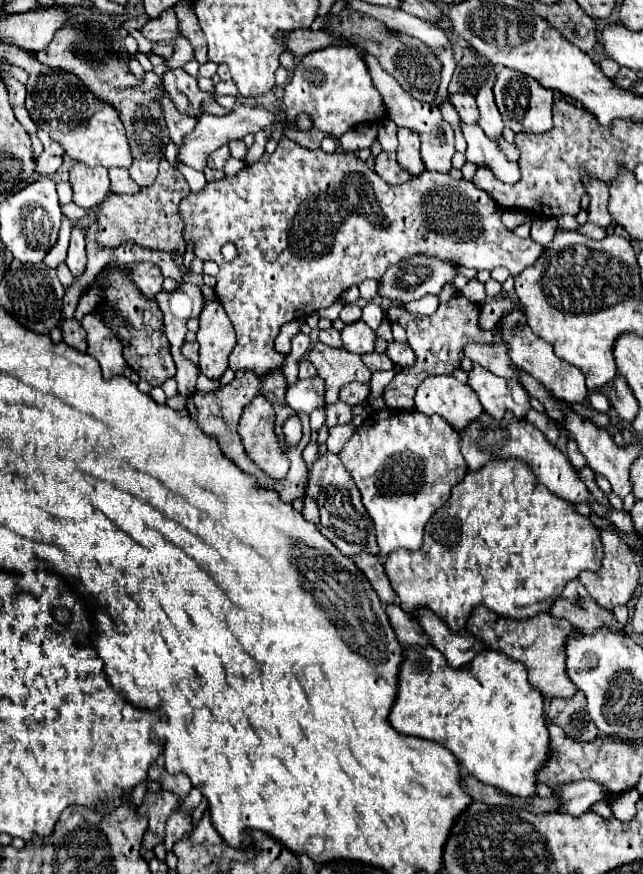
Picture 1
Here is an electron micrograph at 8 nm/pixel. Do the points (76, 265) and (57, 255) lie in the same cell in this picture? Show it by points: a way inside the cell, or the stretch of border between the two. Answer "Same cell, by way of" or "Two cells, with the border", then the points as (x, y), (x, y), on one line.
Two cells, with the border (65, 263), (67, 258), (67, 251), (69, 248), (69, 241), (71, 238), (71, 231), (73, 227)

